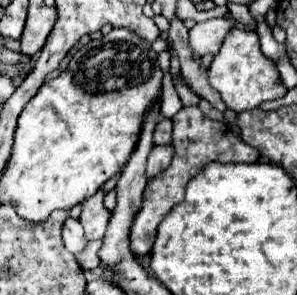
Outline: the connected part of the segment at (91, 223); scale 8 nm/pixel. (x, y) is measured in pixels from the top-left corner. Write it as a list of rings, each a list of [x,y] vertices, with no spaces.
[[[100,187],[92,197],[86,197],[82,201],[82,215],[80,215],[80,223],[86,231],[86,239],[102,239],[104,231],[108,227],[110,215],[112,211],[104,207],[104,189]]]

